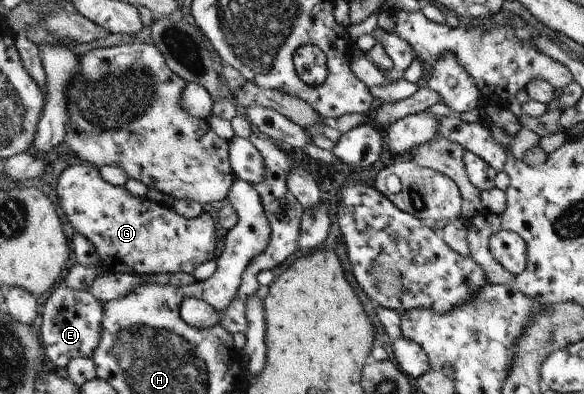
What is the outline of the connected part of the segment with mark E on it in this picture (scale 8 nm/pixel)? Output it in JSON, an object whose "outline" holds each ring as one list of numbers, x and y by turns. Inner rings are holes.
{"outline":[[67,284,56,287,45,307,42,325,42,341,45,353,53,368,69,368,76,358,95,357,103,343,106,303,91,291,75,290]]}

